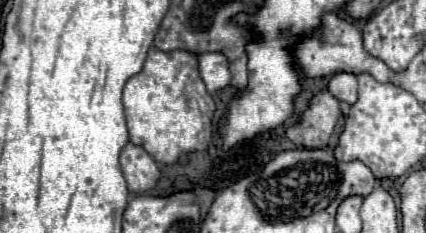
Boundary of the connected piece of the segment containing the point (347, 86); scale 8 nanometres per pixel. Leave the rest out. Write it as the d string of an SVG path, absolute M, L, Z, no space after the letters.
M336 73L330 79L328 91L338 99L338 101L346 101L348 105L354 105L358 99L358 79L356 75L348 75L348 73Z

